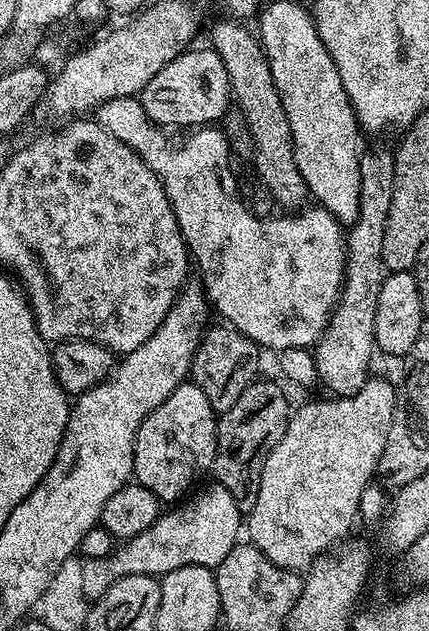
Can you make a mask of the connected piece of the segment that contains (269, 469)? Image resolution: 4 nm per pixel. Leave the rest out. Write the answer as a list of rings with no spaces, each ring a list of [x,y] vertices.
[[[371,376],[360,392],[350,398],[335,397],[333,401],[331,406],[326,402],[306,402],[291,413],[280,444],[272,448],[264,464],[260,492],[256,496],[256,504],[248,512],[249,541],[257,550],[264,552],[272,564],[283,566],[285,570],[305,571],[349,535],[346,533],[360,518],[360,496],[364,488],[371,485],[373,478],[370,477],[375,477],[378,461],[391,437],[396,405],[395,383],[393,386],[386,378]]]

